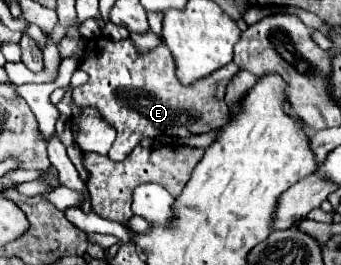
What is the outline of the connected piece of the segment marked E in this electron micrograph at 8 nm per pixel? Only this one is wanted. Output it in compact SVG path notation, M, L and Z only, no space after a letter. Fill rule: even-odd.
M99 36L86 43L86 54L78 67L89 75L89 80L73 91L73 101L79 107L95 107L101 119L115 127L117 137L108 152L108 157L113 161L125 159L143 137L189 137L209 133L217 129L223 119L227 119L227 103L223 97L227 83L239 71L235 63L213 71L197 83L183 85L175 75L177 65L167 45L139 53L131 45L131 39L115 43L109 37L106 40L103 37L107 36ZM100 49L103 51L98 51Z

